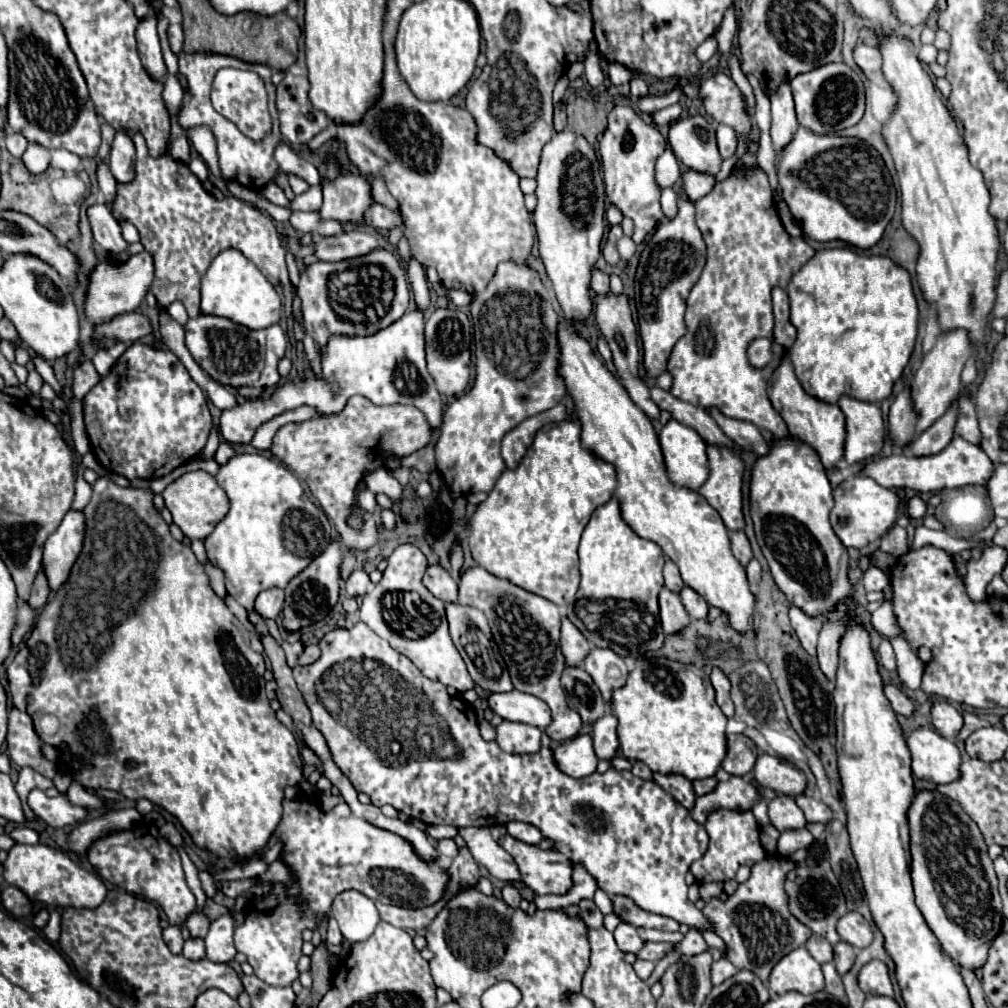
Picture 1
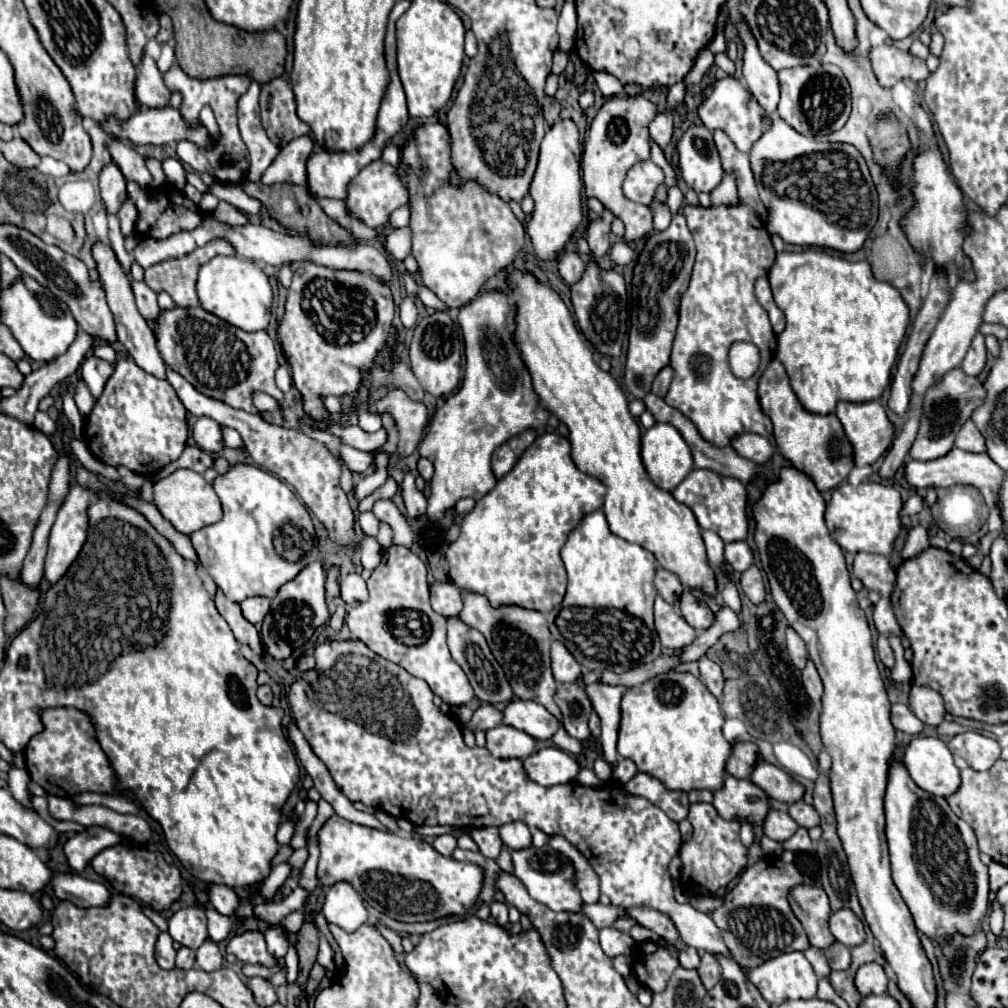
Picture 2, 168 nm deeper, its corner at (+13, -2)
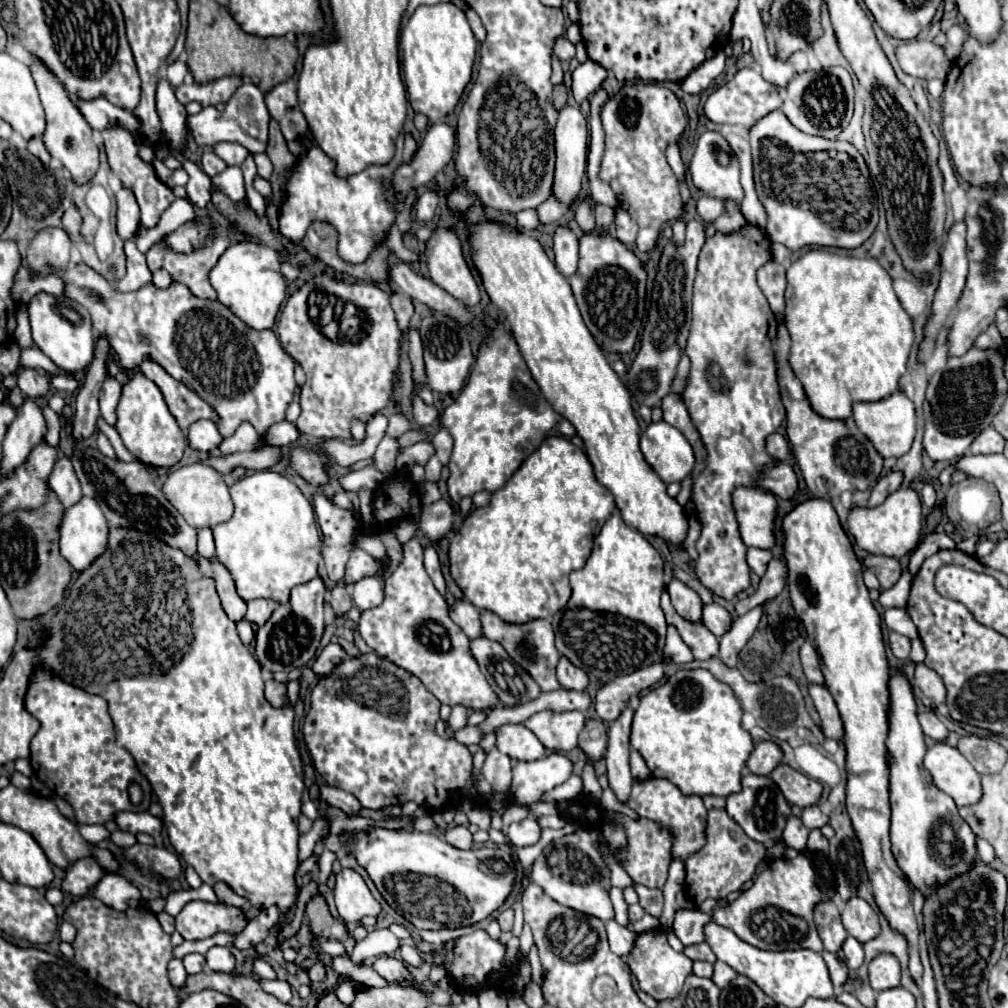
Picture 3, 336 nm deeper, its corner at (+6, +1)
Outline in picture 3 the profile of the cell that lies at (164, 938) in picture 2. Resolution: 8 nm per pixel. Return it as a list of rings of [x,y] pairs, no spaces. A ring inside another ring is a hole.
[[[170,959],[170,963],[168,963],[168,975],[170,975],[172,985],[180,987],[180,985],[184,985],[184,979],[186,979],[188,973],[186,973],[186,969],[184,969],[184,965],[182,965],[180,959]]]

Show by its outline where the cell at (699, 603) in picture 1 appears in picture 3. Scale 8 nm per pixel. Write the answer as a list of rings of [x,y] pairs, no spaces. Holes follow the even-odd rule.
[[[708,603],[702,609],[702,623],[720,639],[732,627],[732,615],[718,603]]]

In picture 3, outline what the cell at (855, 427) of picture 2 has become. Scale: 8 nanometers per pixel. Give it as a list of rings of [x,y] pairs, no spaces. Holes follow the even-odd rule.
[[[896,391],[890,397],[874,401],[874,403],[854,403],[852,415],[854,415],[858,429],[872,441],[874,449],[884,459],[886,457],[900,457],[900,455],[908,453],[914,433],[916,433],[916,417],[914,417],[912,401],[902,391]]]

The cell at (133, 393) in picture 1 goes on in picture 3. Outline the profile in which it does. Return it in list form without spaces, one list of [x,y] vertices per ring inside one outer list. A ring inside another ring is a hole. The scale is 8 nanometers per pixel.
[[[136,371],[130,381],[124,383],[122,397],[116,407],[116,417],[118,419],[114,427],[122,437],[122,443],[140,463],[148,467],[172,467],[182,459],[188,441],[180,425],[176,425],[176,417],[172,417],[164,395],[160,393],[160,387],[148,377],[144,377],[144,373]]]

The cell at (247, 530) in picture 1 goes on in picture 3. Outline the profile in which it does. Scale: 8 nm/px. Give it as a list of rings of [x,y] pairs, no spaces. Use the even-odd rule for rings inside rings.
[[[270,469],[254,471],[250,475],[240,477],[230,487],[230,495],[236,507],[232,519],[212,527],[214,541],[216,541],[216,559],[230,571],[236,583],[236,591],[244,601],[266,597],[278,603],[286,603],[290,597],[290,589],[294,585],[306,583],[318,575],[318,563],[322,559],[320,555],[322,541],[318,535],[316,517],[310,501],[288,477],[274,473]]]

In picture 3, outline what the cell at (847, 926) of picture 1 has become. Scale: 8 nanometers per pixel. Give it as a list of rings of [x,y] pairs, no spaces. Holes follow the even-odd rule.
[[[852,897],[842,911],[842,923],[850,937],[860,943],[874,939],[880,933],[880,923],[876,911],[860,897]]]

